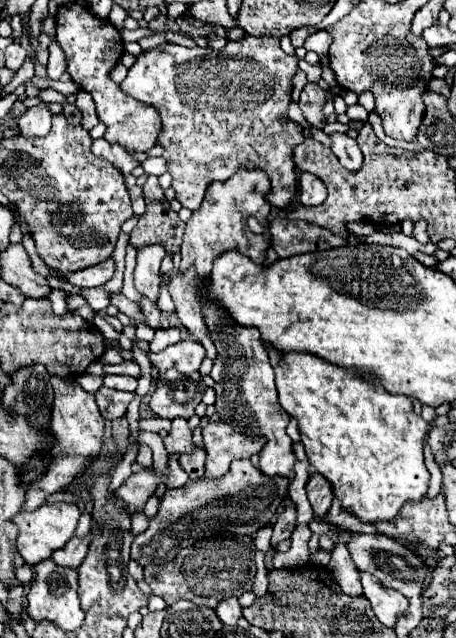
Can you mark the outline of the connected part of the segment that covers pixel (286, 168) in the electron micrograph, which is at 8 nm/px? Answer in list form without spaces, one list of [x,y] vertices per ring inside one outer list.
[[[245,37],[243,41],[229,41],[223,51],[203,49],[203,47],[183,47],[165,43],[153,49],[143,51],[135,65],[129,69],[121,89],[147,105],[153,105],[163,119],[163,133],[159,143],[165,147],[167,171],[173,177],[173,189],[177,199],[171,201],[175,211],[183,207],[195,211],[205,195],[205,189],[211,181],[229,179],[239,167],[261,167],[271,179],[269,203],[285,207],[295,195],[297,171],[293,163],[293,149],[303,141],[303,131],[297,123],[285,117],[279,121],[279,115],[287,115],[291,79],[297,71],[297,57],[283,53],[279,41],[273,37]]]

